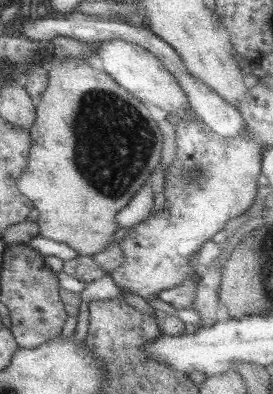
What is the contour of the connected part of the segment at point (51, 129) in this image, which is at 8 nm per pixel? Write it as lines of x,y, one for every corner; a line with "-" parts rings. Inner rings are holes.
53,57
47,59
48,64
48,85
39,97
39,103
35,105
35,120
29,127
31,144
26,158
26,167
17,177
16,186
38,212
38,219
35,225
38,227
38,237
57,241
68,245
74,249
78,256
94,256
96,253
103,251
112,235
116,234
118,227
114,223
116,213
124,208
130,199
149,181
150,175
154,172
160,159
160,149
162,149
162,139
160,130
156,127
156,122
150,116
146,105
131,93
122,89
106,72
92,68
85,59
74,59
73,57
57,59

